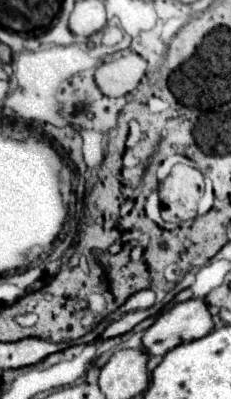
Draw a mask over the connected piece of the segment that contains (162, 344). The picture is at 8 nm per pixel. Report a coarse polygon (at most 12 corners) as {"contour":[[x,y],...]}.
{"contour":[[204,298],[162,312],[144,332],[150,356],[214,330]]}

